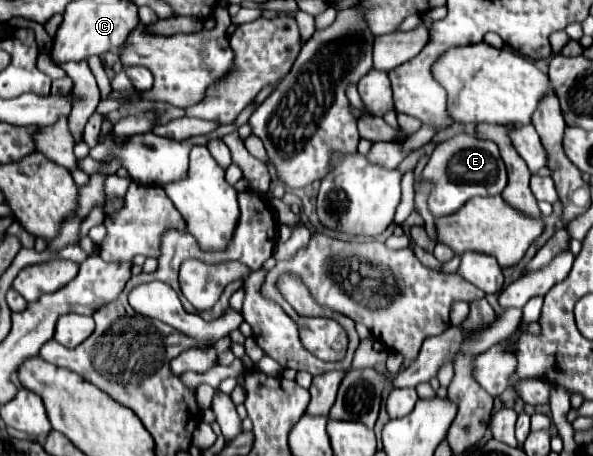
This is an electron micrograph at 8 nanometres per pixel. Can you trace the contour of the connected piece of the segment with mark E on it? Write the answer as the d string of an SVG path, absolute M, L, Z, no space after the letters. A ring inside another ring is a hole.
M461 133L433 151L429 163L423 169L423 177L435 181L435 189L429 197L429 209L433 217L445 217L455 213L471 197L495 197L501 195L507 185L505 163L493 141L479 141L473 135ZM457 181L457 183L455 183Z

